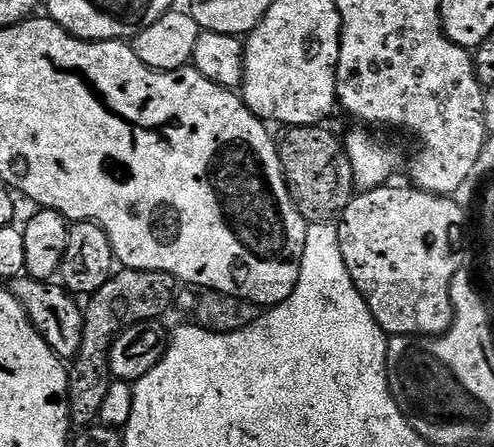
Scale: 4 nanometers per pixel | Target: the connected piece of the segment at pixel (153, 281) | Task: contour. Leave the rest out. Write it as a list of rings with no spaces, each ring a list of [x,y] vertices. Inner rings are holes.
[[[116,270],[97,293],[86,300],[83,307],[85,333],[81,349],[69,367],[69,413],[75,429],[86,429],[99,423],[101,405],[109,393],[113,378],[110,371],[110,349],[123,331],[139,323],[162,320],[163,314],[172,310],[177,294],[177,281],[164,271]]]

